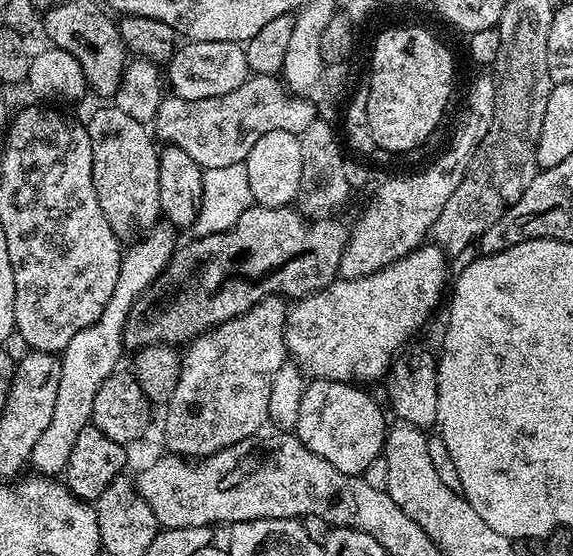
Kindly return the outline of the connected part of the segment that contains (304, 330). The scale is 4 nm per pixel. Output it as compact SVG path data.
M422 243L405 256L398 256L367 277L334 279L318 293L300 298L294 304L297 306L294 309L292 306L285 318L285 348L291 361L294 361L309 379L365 383L361 381L384 378L399 351L406 348L405 340L415 336L428 323L441 292L444 289L446 292L450 277L445 257L447 258L446 250L440 245Z

